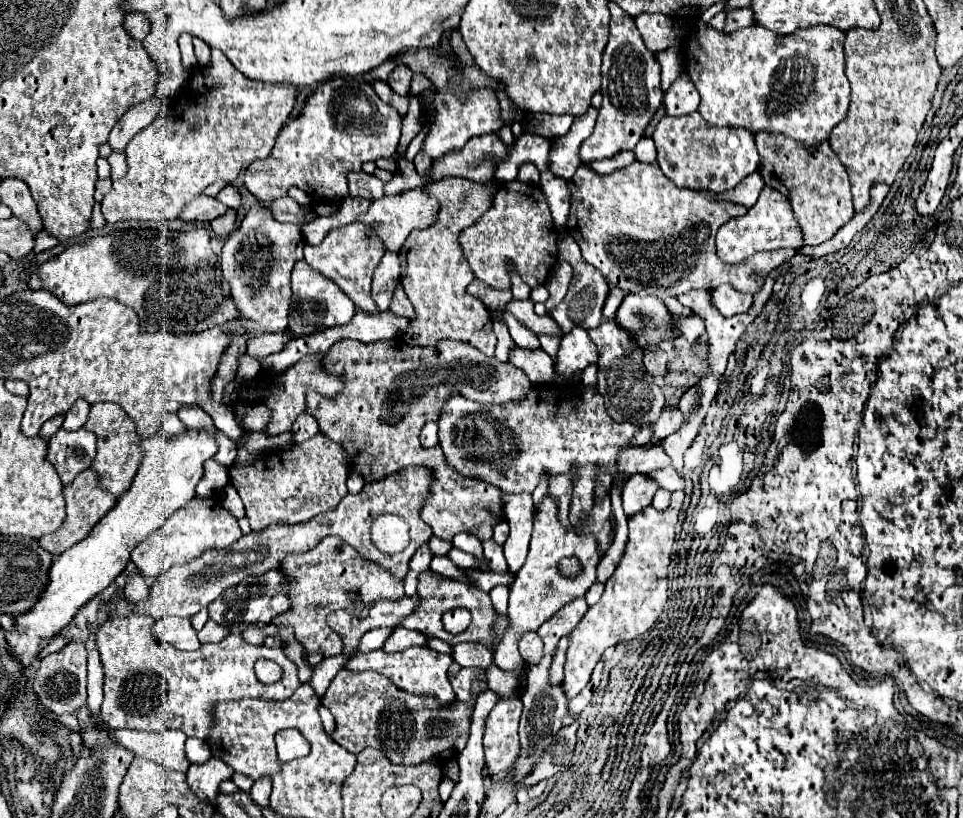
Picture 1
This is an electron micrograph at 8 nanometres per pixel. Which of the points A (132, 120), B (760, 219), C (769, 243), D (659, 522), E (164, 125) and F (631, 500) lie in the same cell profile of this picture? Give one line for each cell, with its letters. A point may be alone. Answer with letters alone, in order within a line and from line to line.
A
B C
D
E
F

